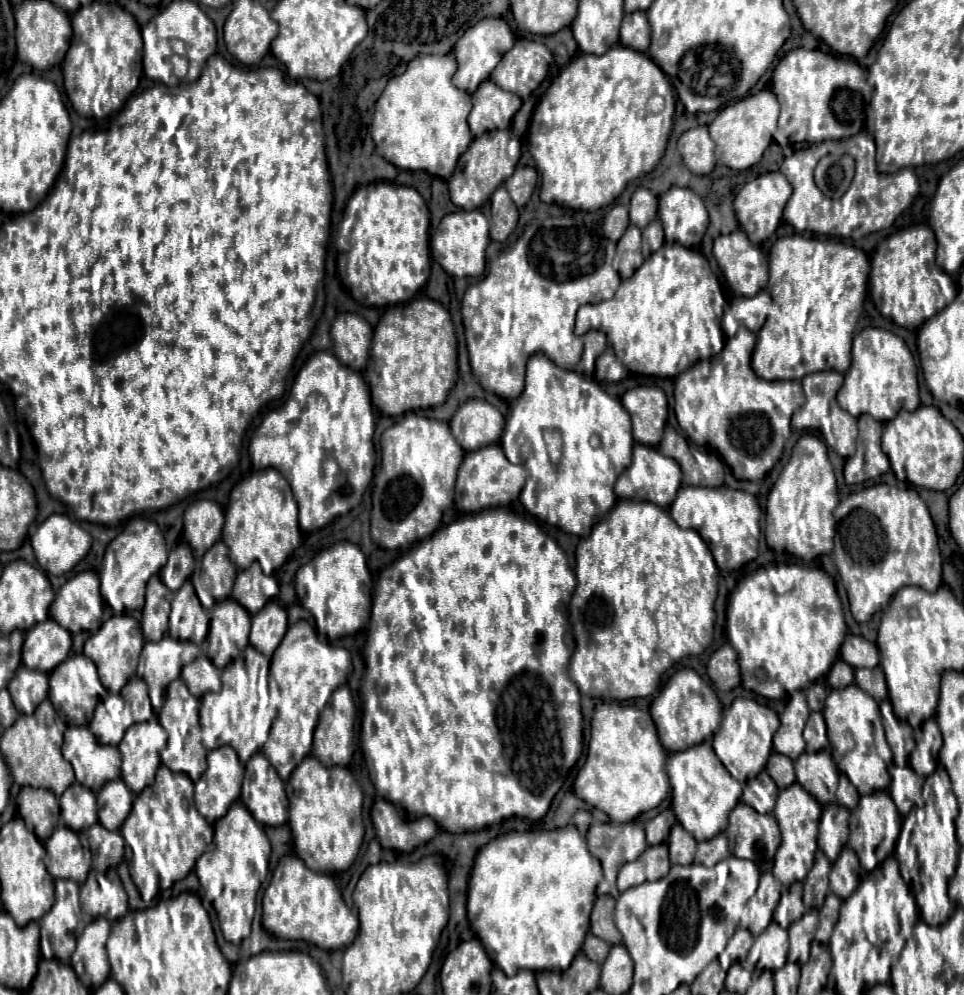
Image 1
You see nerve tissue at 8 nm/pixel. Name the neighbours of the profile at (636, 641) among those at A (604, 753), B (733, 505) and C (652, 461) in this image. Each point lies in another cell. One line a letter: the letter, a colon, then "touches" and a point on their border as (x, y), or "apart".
A: touches (616, 701)
B: touches (698, 534)
C: touches (644, 501)

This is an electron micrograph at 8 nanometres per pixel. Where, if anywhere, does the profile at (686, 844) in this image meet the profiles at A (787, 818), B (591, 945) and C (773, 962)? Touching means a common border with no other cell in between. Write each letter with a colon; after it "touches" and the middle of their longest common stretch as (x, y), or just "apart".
A: apart
B: apart
C: apart

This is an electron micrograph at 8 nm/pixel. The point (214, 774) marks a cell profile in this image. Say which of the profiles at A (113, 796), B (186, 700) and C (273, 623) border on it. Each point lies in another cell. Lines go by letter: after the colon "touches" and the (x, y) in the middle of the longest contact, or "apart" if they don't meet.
A: apart
B: touches (206, 767)
C: apart

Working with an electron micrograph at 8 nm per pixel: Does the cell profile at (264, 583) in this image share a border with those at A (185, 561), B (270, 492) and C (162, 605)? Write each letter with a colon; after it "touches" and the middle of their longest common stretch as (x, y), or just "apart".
A: apart
B: touches (260, 568)
C: apart

